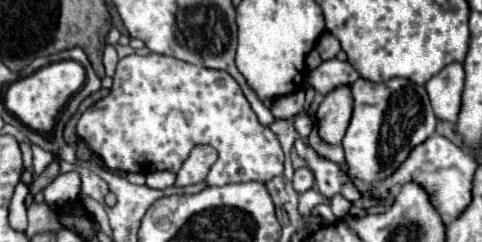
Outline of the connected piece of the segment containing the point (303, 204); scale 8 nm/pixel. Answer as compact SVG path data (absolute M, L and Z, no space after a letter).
M307 190L307 192L303 192L301 198L299 198L299 212L301 212L303 216L309 216L309 210L311 210L313 206L317 206L317 204L323 204L323 202L325 202L325 198L323 198L319 192Z

